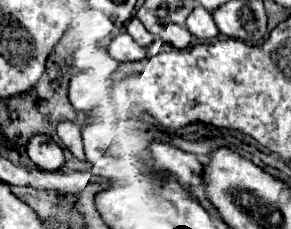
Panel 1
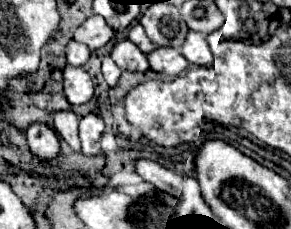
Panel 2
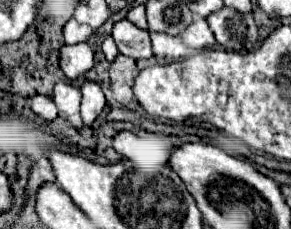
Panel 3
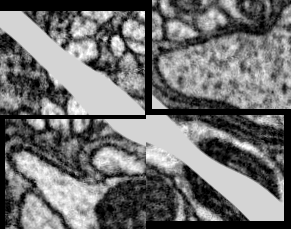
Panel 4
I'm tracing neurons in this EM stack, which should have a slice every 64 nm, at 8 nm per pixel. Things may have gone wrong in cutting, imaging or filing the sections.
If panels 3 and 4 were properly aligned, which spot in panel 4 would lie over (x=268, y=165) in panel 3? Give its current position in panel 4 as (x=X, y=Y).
(x=274, y=141)

